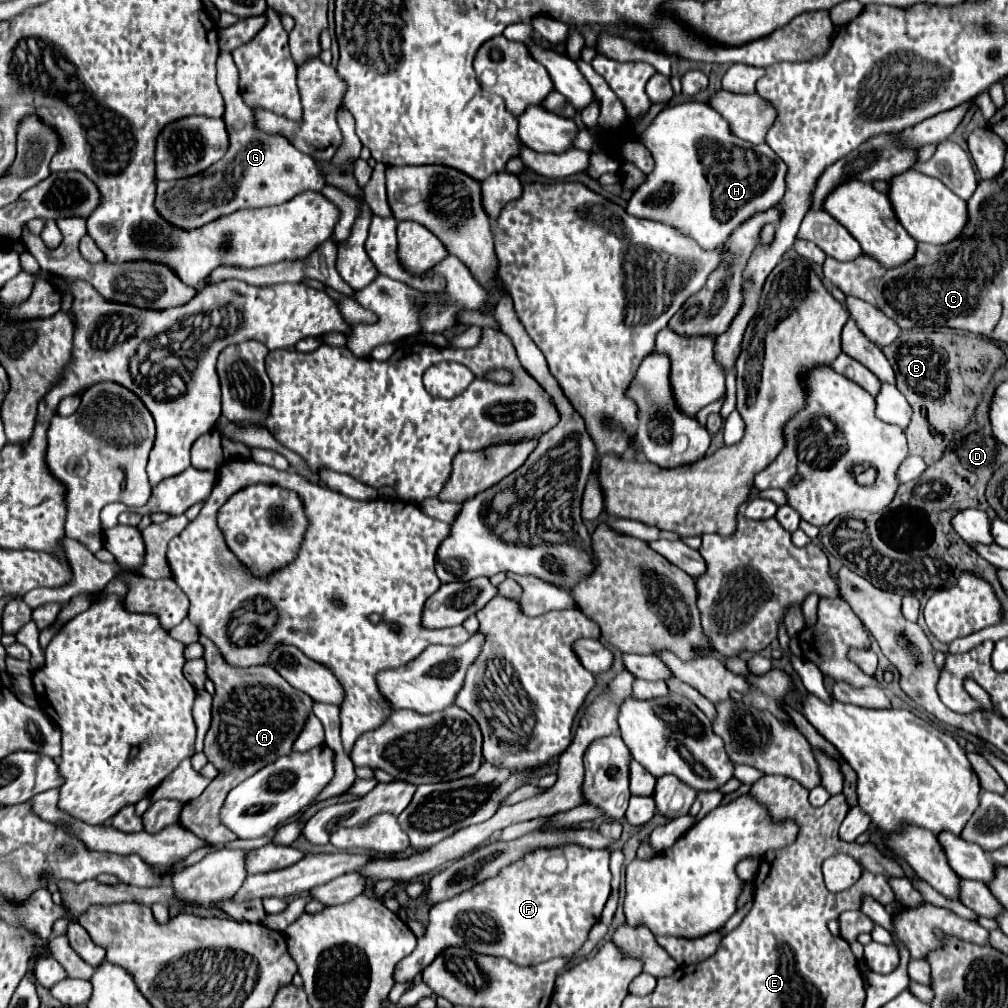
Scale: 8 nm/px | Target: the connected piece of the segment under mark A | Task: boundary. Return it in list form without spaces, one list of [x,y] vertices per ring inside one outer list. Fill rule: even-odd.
[[[200,636],[198,642],[206,648],[204,660],[208,664],[208,678],[216,686],[212,702],[212,724],[204,740],[204,754],[220,774],[196,800],[184,804],[180,824],[198,838],[224,846],[226,842],[236,840],[236,834],[232,834],[232,830],[228,830],[228,826],[224,826],[218,816],[224,798],[242,780],[292,750],[292,742],[302,732],[314,702],[304,692],[292,688],[274,668],[232,668],[228,662],[224,662],[224,656],[220,656],[220,650],[216,650],[216,644],[210,638]]]

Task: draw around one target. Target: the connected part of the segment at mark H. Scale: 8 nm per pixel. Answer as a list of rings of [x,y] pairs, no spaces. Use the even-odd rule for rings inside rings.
[[[682,102],[662,110],[644,130],[640,140],[652,152],[654,170],[646,176],[640,188],[634,190],[626,208],[628,214],[672,226],[682,234],[688,234],[688,238],[704,250],[716,250],[748,216],[778,204],[784,196],[788,174],[784,160],[776,156],[768,144],[752,146],[750,142],[736,138],[730,132],[728,122],[710,104]]]

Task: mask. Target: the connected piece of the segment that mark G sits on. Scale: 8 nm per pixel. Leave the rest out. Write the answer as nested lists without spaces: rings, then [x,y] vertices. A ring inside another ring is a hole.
[[[220,52],[216,66],[218,88],[226,102],[224,120],[230,134],[230,148],[222,160],[218,160],[202,174],[164,184],[160,182],[156,208],[166,220],[180,228],[198,228],[222,214],[230,214],[240,208],[282,204],[304,190],[320,192],[326,186],[326,174],[310,154],[300,152],[282,134],[268,134],[256,126],[254,112],[242,102],[238,92],[238,70],[232,56],[228,52]]]

